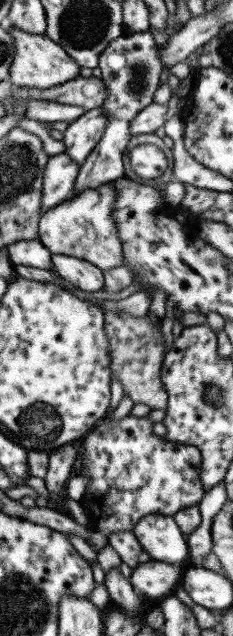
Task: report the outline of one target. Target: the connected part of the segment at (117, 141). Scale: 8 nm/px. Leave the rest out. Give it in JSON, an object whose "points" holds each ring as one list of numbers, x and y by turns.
{"points":[[149,31,127,32,117,37,100,53,98,67,101,71,100,80,107,91,101,107,108,120,99,142,78,166,71,195,86,189,95,189,123,176,121,157,131,139,129,122,138,111,152,102,154,91,160,84,159,76,164,68,159,58,158,47]]}

